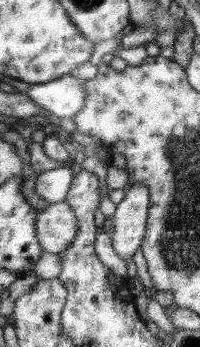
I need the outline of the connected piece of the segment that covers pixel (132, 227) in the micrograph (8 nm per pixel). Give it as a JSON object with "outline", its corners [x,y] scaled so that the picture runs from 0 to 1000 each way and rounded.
{"outline":[[[715,533],[640,536],[555,628],[555,715],[615,752],[660,749],[675,723],[700,718],[730,660],[735,608],[735,542]]]}

